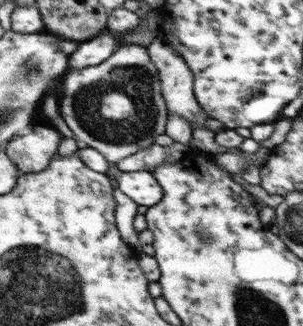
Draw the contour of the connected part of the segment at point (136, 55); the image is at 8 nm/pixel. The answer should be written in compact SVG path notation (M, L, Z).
M120 46L103 63L73 69L62 76L61 81L63 97L57 103L61 117L73 131L76 141L97 150L107 161L116 164L120 159L137 153L137 150L149 147L158 135L165 134L168 109L161 93L156 65L151 61L146 47Z

